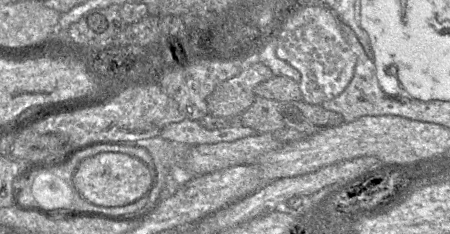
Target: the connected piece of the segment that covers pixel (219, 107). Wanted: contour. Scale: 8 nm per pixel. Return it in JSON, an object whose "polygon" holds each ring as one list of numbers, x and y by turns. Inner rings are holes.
{"polygon":[[250,61,235,77,228,79,207,97,208,113,215,117,239,118,255,100,255,87,274,77,259,61]]}

